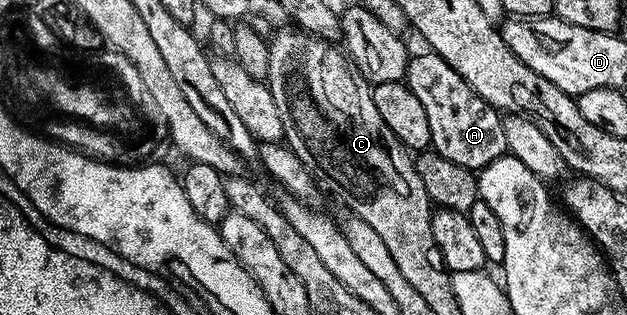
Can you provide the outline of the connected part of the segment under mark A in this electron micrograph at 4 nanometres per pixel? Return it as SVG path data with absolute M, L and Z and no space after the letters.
M424 50L421 56L413 55L408 62L406 83L410 90L414 90L418 102L422 102L423 108L426 109L426 118L430 121L430 134L432 135L431 147L439 156L463 168L479 170L508 152L504 116L491 104L486 103L469 86L466 78L462 78L462 74L458 74L458 70L454 70L454 66L450 66L450 62L442 59L437 52Z

